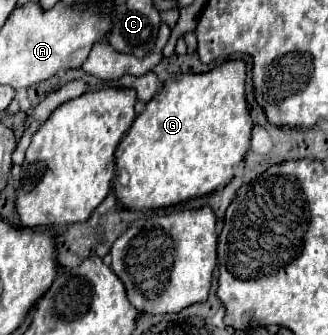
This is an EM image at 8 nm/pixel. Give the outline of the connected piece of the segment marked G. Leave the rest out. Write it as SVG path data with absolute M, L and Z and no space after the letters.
M225 61L217 67L213 67L207 73L177 73L173 77L169 77L163 85L163 89L145 105L143 113L137 115L137 119L133 121L133 125L129 127L129 131L125 133L125 137L121 139L117 151L115 151L115 179L113 179L113 193L119 201L119 207L123 209L135 209L135 211L145 211L145 209L163 209L169 205L179 205L185 203L189 199L195 197L203 197L209 195L211 191L227 185L233 179L233 169L243 161L247 149L249 149L249 137L251 137L251 129L253 129L253 121L249 117L249 107L245 101L245 75L247 75L247 67L243 61Z

